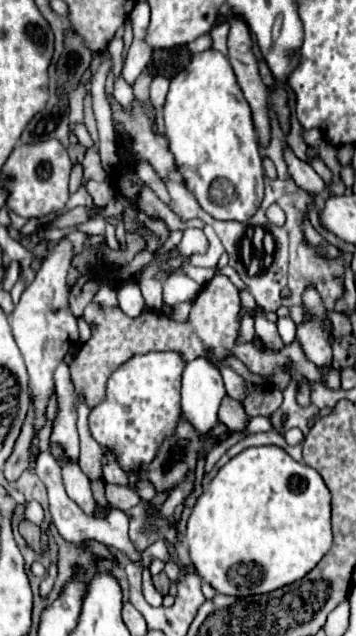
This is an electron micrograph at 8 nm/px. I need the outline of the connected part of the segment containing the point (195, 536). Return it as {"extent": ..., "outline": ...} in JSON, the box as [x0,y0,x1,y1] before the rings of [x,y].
{"extent":[186,446,332,596],"outline":[[[252,446],[218,470],[210,486],[198,496],[186,528],[186,542],[196,572],[216,592],[228,596],[264,594],[304,578],[330,550],[332,494],[322,476],[296,462],[280,446]]]}

